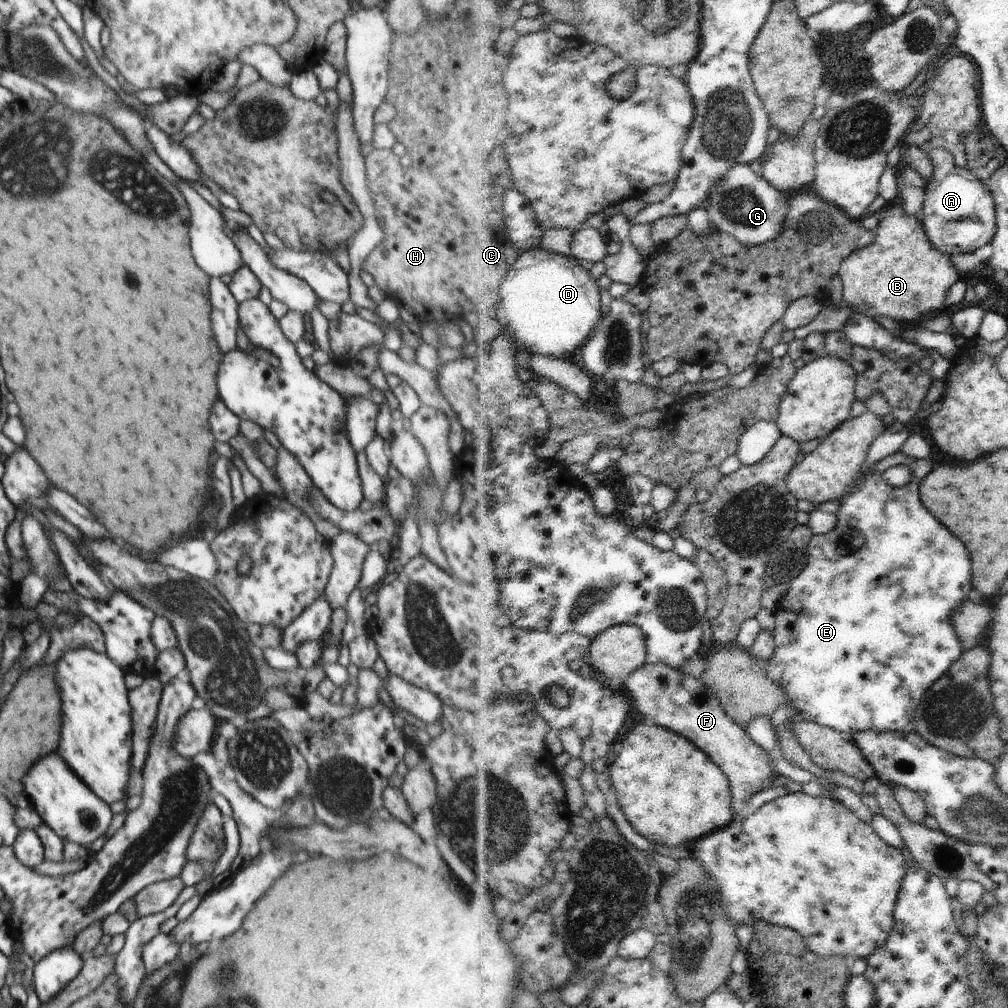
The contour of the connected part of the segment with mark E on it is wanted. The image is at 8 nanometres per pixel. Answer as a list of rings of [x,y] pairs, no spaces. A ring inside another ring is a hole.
[[[900,451],[886,458],[884,462],[876,464],[876,470],[868,472],[868,476],[860,476],[859,480],[850,489],[850,492],[843,498],[844,504],[837,512],[838,526],[828,534],[815,535],[810,544],[810,560],[807,570],[796,580],[791,582],[792,588],[788,596],[776,607],[776,629],[774,630],[775,644],[777,646],[774,656],[769,661],[769,670],[772,680],[780,682],[782,688],[789,696],[789,708],[794,712],[806,712],[813,720],[825,727],[834,728],[842,732],[862,732],[862,730],[878,730],[878,732],[904,732],[906,726],[915,720],[916,711],[920,708],[920,700],[924,692],[936,682],[948,668],[960,659],[962,654],[962,642],[958,640],[954,632],[952,612],[956,612],[968,592],[972,590],[972,560],[967,545],[963,543],[951,531],[946,528],[923,504],[920,496],[922,482],[934,470],[932,460],[912,458]],[[896,466],[912,466],[914,468],[914,480],[908,486],[892,486],[886,480],[885,474]],[[858,531],[861,535],[856,538],[852,532]]]

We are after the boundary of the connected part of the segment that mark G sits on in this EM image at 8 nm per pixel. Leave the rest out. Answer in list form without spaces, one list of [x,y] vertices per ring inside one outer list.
[[[738,164],[716,184],[707,210],[711,221],[720,231],[729,232],[748,246],[762,246],[780,238],[786,230],[784,226],[791,212],[789,196],[770,184],[764,175],[754,172],[754,168],[748,164]]]

